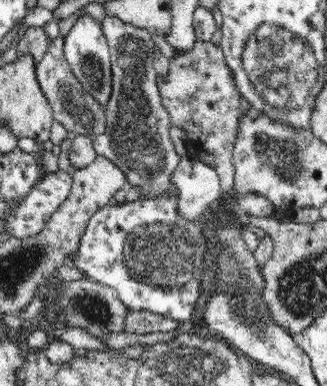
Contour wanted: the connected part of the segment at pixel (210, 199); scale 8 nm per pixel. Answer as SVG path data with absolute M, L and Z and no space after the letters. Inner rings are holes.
M181 155L179 163L169 173L171 184L178 192L178 209L185 219L204 215L223 197L218 173L201 161Z

